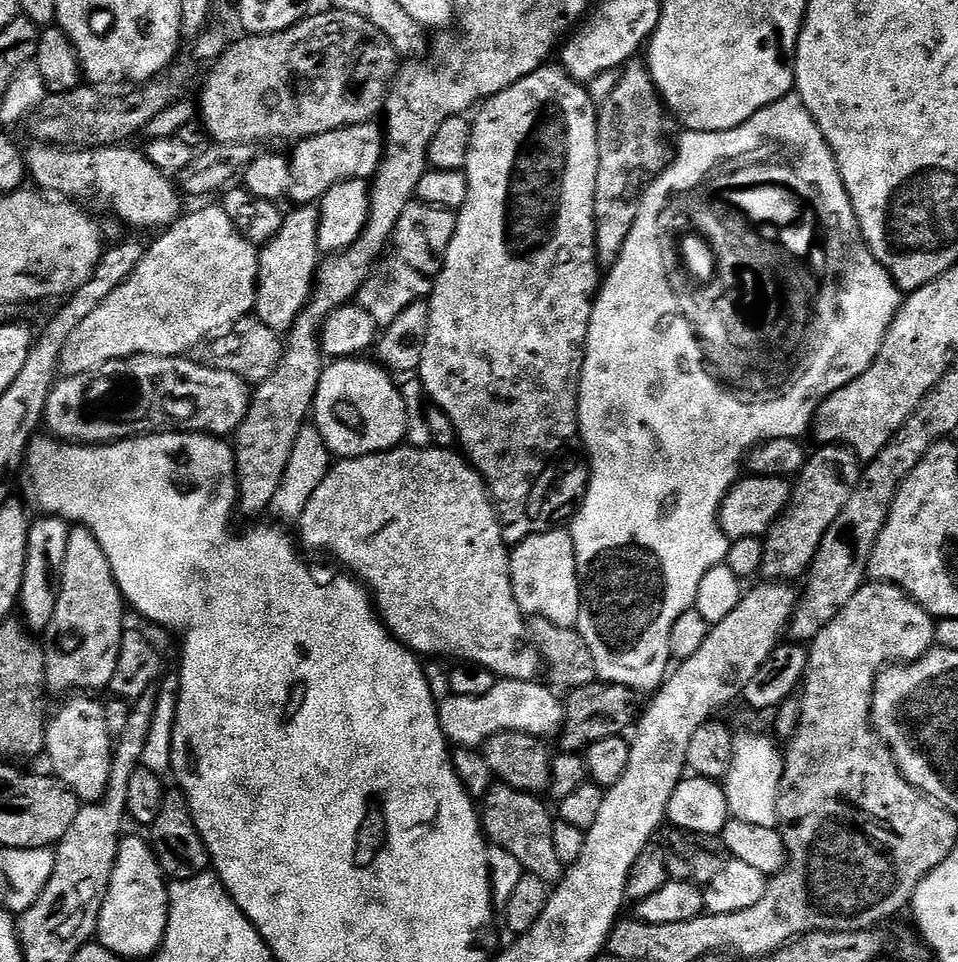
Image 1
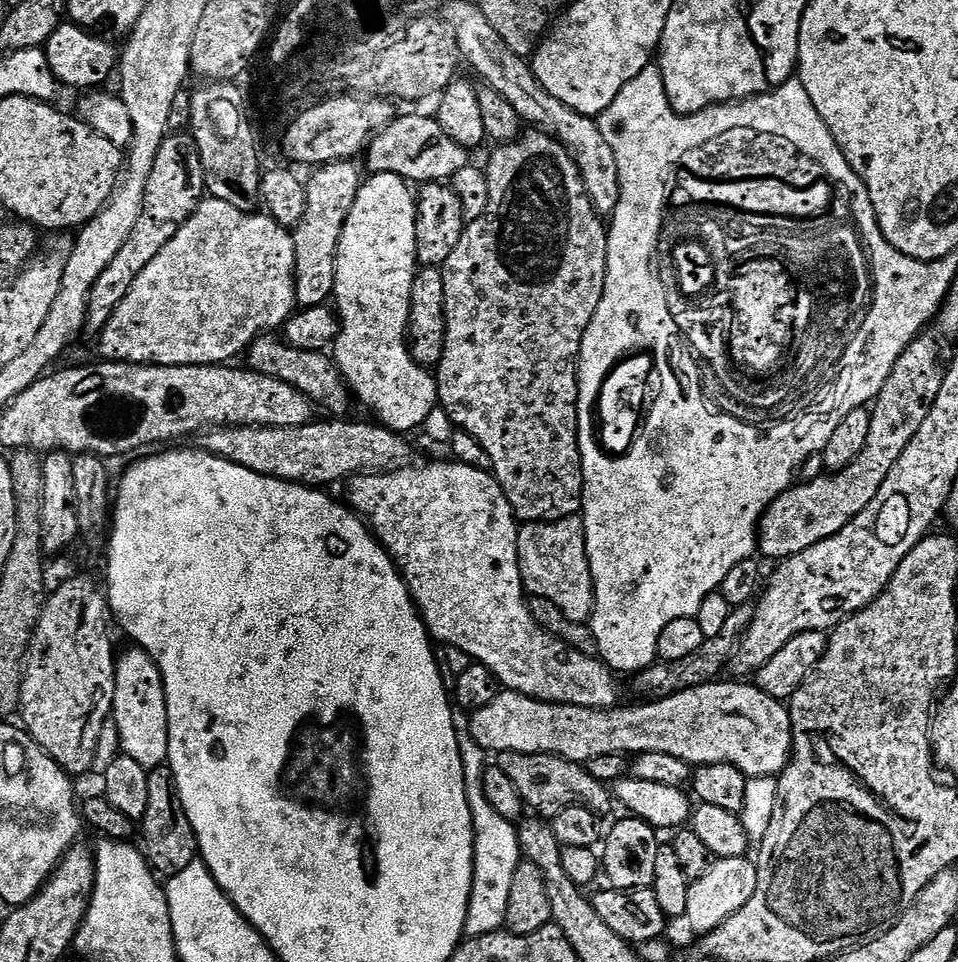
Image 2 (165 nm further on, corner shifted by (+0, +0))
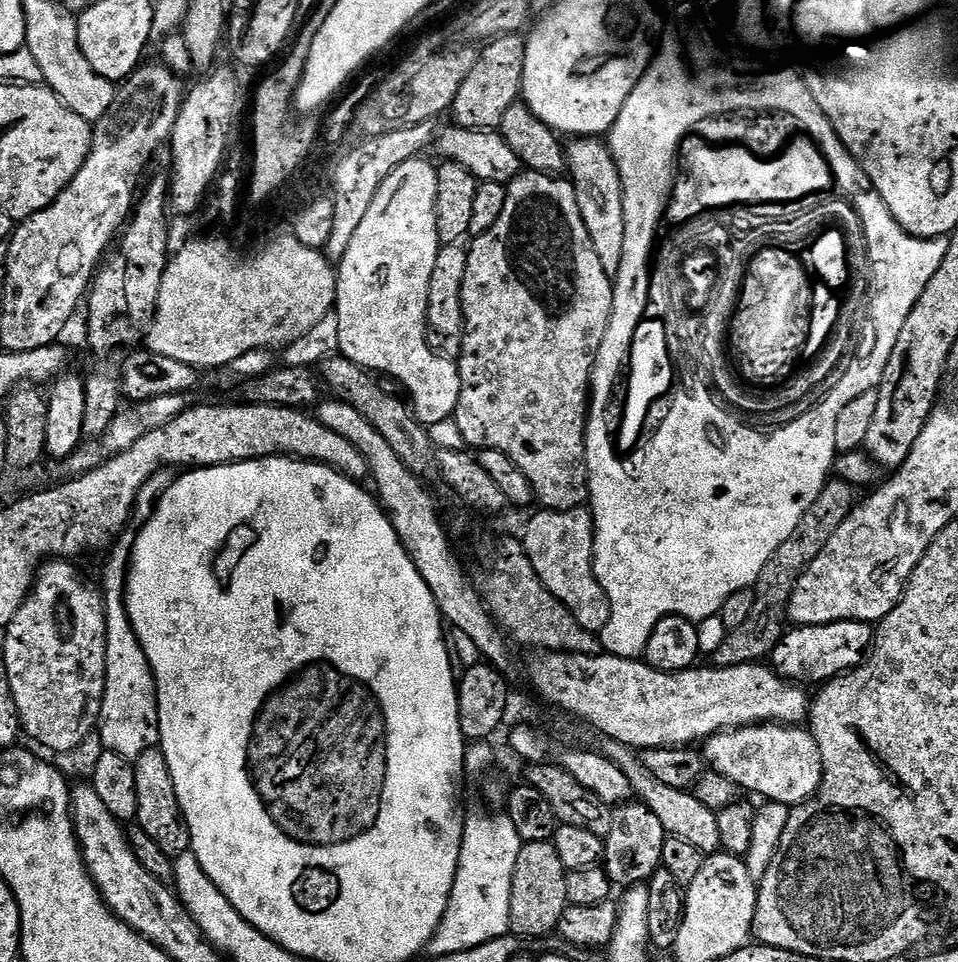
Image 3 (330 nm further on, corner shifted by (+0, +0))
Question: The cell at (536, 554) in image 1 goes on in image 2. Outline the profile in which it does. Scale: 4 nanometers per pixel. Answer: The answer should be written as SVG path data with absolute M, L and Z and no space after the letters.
M579 515L525 523L518 534L518 562L524 591L529 597L537 596L546 598L546 602L554 602L570 622L588 624L591 621L596 599L586 554L584 522Z

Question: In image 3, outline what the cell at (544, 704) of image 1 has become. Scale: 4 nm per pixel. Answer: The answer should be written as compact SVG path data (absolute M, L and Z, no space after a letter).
M749 724L746 728L733 728L730 732L718 732L715 736L709 736L703 741L702 755L705 765L711 771L730 778L730 782L737 784L745 793L753 792L756 796L764 796L760 798L774 804L789 806L802 804L819 792L820 783L824 781L822 754L818 742L812 737L811 731L800 726Z

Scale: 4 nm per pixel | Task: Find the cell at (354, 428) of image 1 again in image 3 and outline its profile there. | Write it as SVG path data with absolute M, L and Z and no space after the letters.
M424 158L407 160L398 170L382 182L382 186L374 194L370 202L370 208L366 210L366 218L354 230L354 238L350 238L350 246L346 246L346 254L338 262L336 274L336 300L334 303L334 315L338 322L338 342L340 343L339 355L345 356L350 362L368 369L373 374L381 372L384 376L389 376L392 380L397 380L406 391L412 395L410 408L417 420L425 426L431 426L434 422L453 419L456 407L458 406L458 394L460 393L460 369L449 357L437 356L428 345L428 324L427 324L427 304L429 276L434 268L434 258L438 258L441 250L441 242L437 238L436 226L436 168L428 165Z

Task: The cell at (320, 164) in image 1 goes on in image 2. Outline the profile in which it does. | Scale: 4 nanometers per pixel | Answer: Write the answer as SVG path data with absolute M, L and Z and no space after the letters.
M397 115L395 120L368 141L367 152L369 173L394 174L409 182L417 180L420 186L451 181L452 176L470 162L469 149L458 146L458 142L447 137L446 130L442 130L442 126L431 115Z

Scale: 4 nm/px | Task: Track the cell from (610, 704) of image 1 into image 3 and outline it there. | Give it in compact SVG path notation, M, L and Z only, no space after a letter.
M829 479L822 494L818 494L814 506L810 506L810 510L806 510L802 522L798 522L798 530L794 530L794 534L790 538L786 538L786 542L782 542L782 546L778 546L778 550L772 555L770 562L762 570L758 582L754 585L756 594L754 614L750 614L750 618L746 618L746 622L742 622L742 626L731 629L727 633L725 641L710 656L711 663L715 667L733 668L743 664L764 662L771 657L774 646L778 646L778 642L784 637L788 600L792 596L800 575L806 571L808 564L814 558L818 558L818 554L822 554L826 542L830 542L830 538L838 530L838 526L842 526L842 522L846 522L846 518L852 512L857 500L858 492L853 485L847 484L844 480Z

